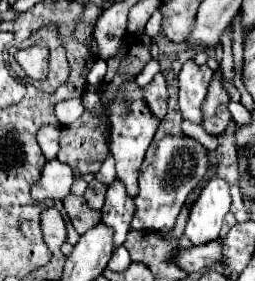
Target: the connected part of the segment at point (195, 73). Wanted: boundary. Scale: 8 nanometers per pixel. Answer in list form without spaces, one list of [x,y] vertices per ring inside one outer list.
[[[186,61],[180,75],[180,111],[182,117],[186,117],[195,124],[202,123],[202,101],[208,91],[210,83],[210,67],[208,65],[196,65],[192,61]]]

